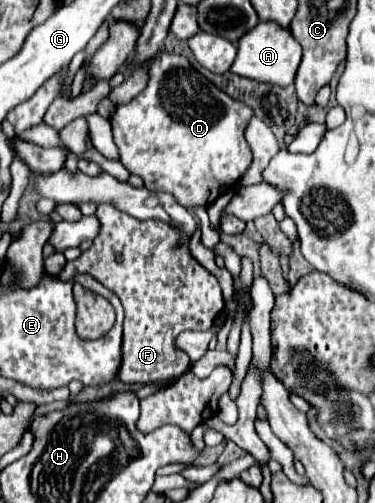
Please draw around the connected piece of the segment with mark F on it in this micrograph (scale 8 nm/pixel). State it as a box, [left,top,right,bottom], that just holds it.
[56,204,224,383]

